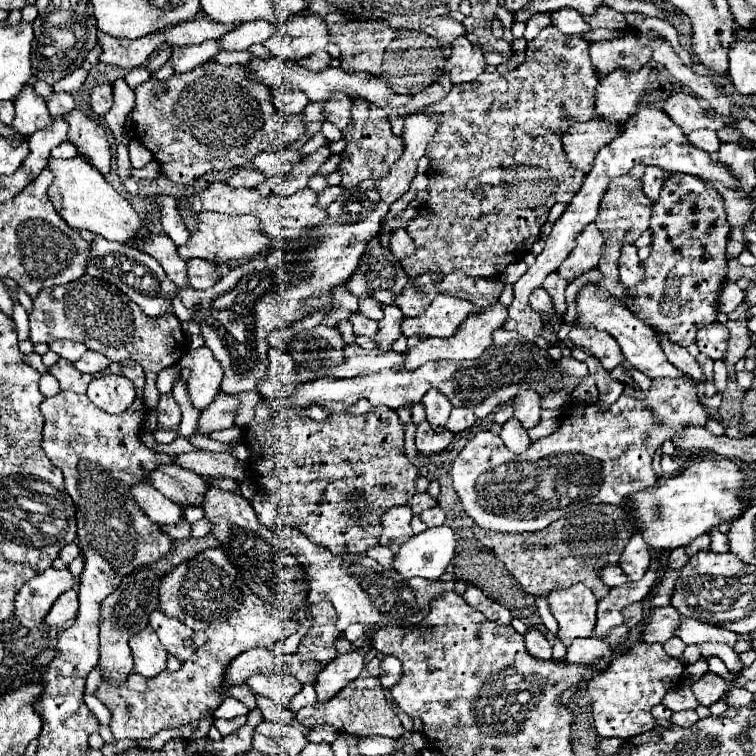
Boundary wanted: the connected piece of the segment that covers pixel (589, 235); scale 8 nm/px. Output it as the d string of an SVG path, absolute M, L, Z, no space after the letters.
M590 224L588 228L584 228L584 232L576 238L576 242L578 242L576 248L570 252L570 256L558 268L558 274L566 280L574 280L580 274L596 268L598 260L602 256L604 238L600 236L596 224Z

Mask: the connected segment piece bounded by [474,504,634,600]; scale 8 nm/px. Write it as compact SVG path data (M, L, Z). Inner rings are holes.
M594 504L590 508L570 512L540 532L524 532L524 534L488 532L488 530L474 526L476 540L480 544L484 544L510 570L510 574L516 578L516 582L520 584L520 588L526 594L546 596L554 586L572 586L576 582L582 582L588 588L592 588L596 600L602 600L610 592L610 588L604 582L600 582L600 574L598 574L600 568L606 568L608 564L618 566L620 552L624 550L624 546L628 544L632 534L634 534L632 524L628 524L628 520L624 520L624 506L610 506L610 504Z

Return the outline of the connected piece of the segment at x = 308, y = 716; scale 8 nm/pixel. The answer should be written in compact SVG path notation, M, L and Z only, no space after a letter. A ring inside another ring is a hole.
M372 658L362 674L352 680L346 688L342 688L336 696L332 696L326 702L316 702L314 706L302 708L296 714L296 720L300 722L300 726L304 726L306 730L320 726L320 724L330 724L340 732L348 732L354 736L370 736L370 734L380 734L380 736L388 736L388 738L400 738L404 734L404 726L398 720L398 716L394 714L394 710L388 706L382 684L380 684L380 660Z

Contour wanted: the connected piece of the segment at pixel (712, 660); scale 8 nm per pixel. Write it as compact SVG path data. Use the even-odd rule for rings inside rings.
M708 656L708 658L704 658L704 660L708 662L708 670L710 670L710 672L716 672L716 674L720 674L720 676L726 678L726 680L734 680L734 674L728 672L728 668L724 666L724 662L722 662L720 658L716 658L716 656Z

